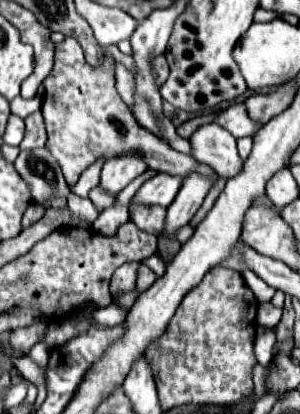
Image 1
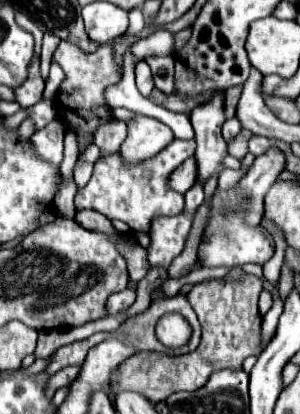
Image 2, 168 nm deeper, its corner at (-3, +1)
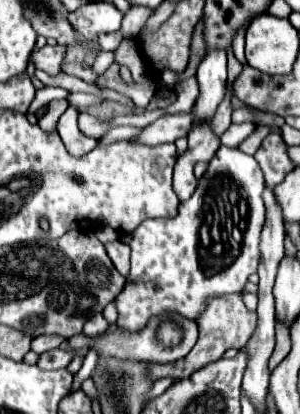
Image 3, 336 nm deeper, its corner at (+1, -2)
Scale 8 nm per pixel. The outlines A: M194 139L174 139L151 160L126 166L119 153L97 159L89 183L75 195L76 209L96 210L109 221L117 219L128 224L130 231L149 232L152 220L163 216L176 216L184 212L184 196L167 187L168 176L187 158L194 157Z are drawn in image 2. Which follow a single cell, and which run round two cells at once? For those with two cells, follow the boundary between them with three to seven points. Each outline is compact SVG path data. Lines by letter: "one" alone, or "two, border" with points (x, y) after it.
A: one

